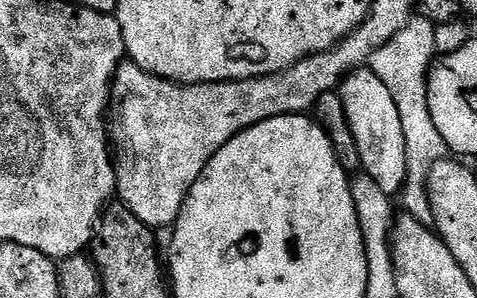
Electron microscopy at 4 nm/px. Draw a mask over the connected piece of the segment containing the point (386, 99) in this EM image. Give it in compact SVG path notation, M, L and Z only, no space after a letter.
M370 67L358 68L356 72L350 72L338 89L341 102L345 106L345 116L351 127L353 138L357 142L357 154L359 155L359 167L362 175L368 176L385 194L394 197L402 193L403 185L407 183L407 159L405 158L405 129L401 127L401 114L397 114L397 105L389 90L377 74L373 74Z

